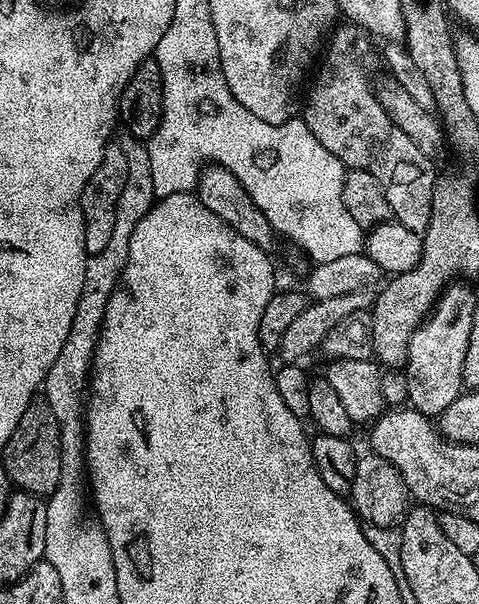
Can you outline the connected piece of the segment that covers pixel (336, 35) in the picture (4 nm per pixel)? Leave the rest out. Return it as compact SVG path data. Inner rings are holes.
M337 27L331 33L323 53L324 65L308 92L302 119L314 138L318 138L318 142L322 142L330 154L337 156L345 169L366 170L378 178L386 194L386 202L390 202L395 223L406 226L406 230L423 234L426 226L430 226L437 169L432 169L430 157L422 154L422 150L418 150L418 146L414 146L414 142L410 142L410 138L406 138L406 134L394 126L381 106L374 91L374 80L368 77L367 70L359 64L360 56L356 53L357 29L348 27Z

